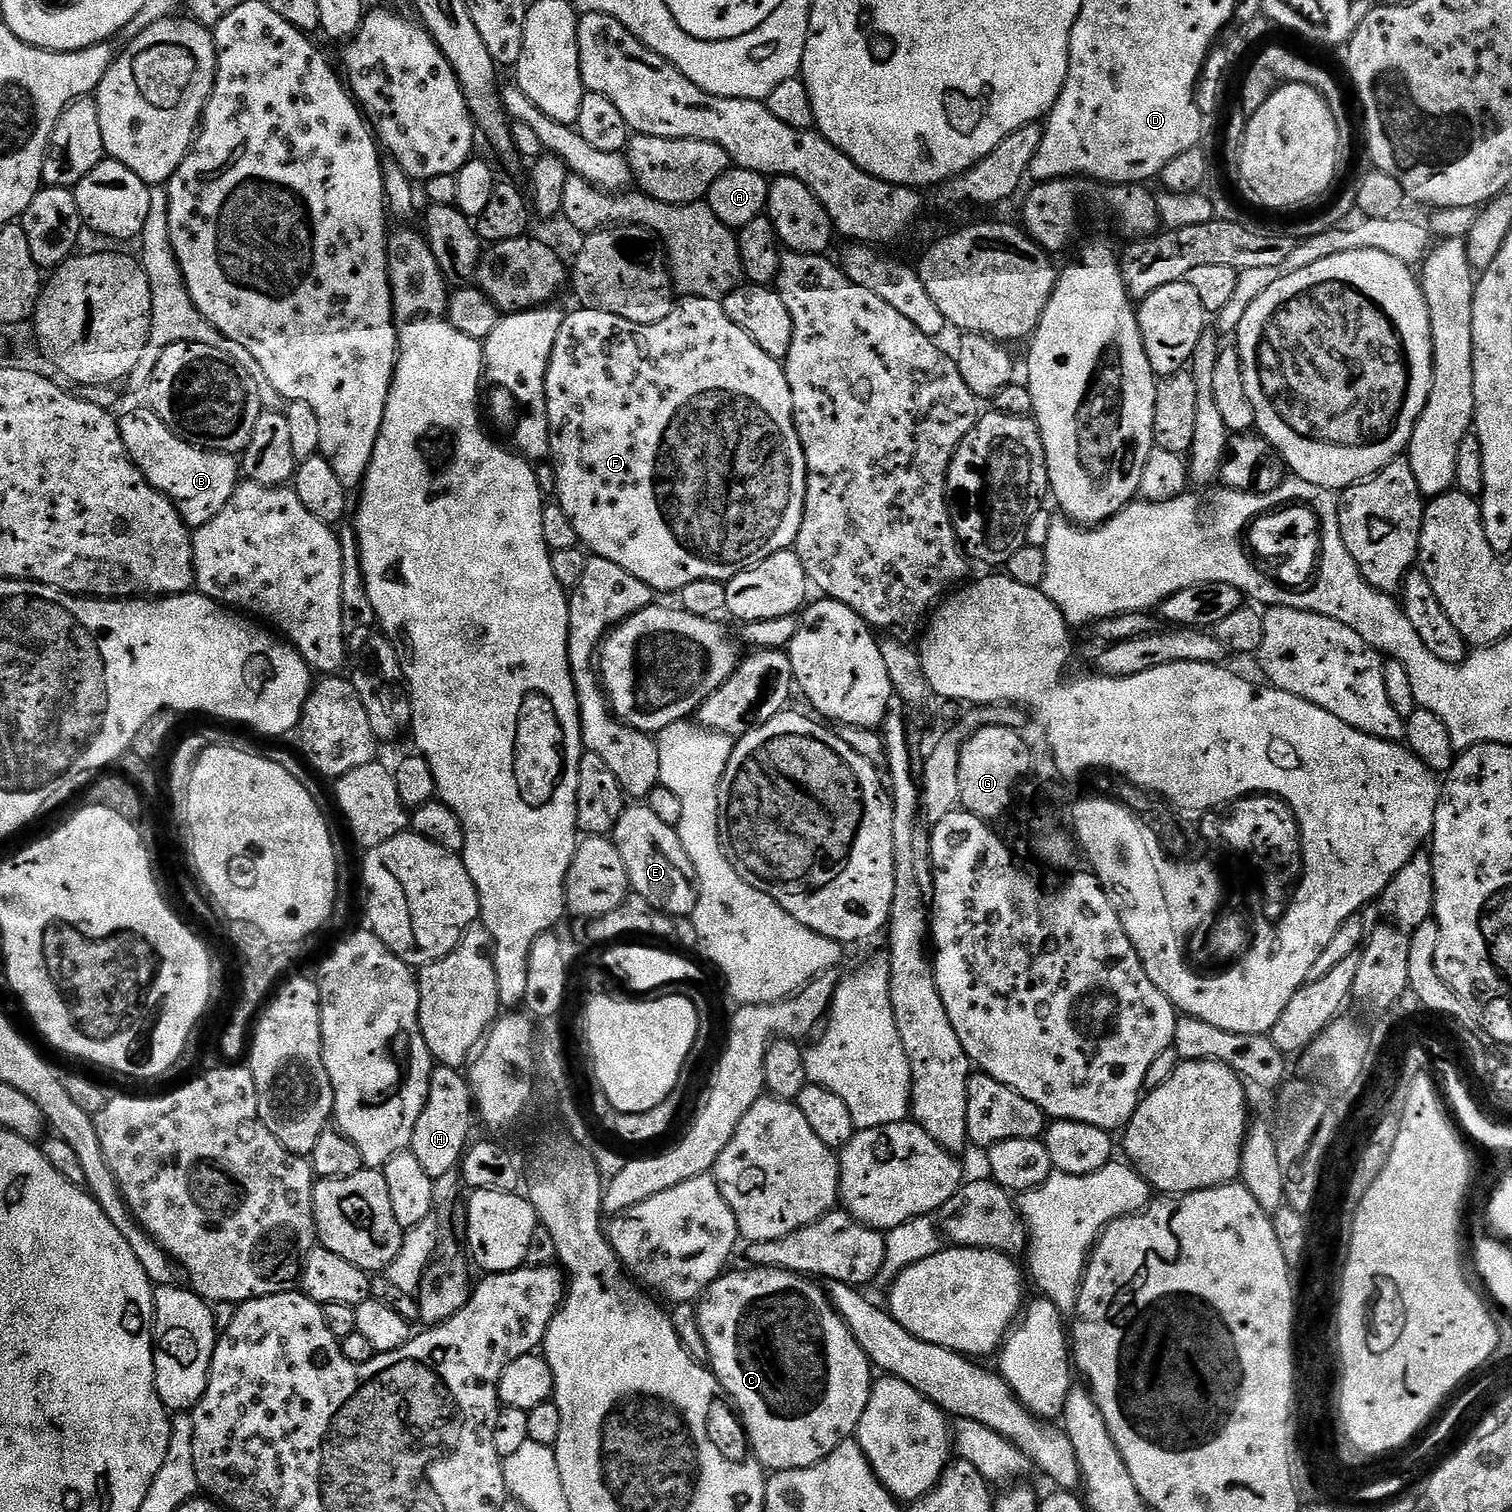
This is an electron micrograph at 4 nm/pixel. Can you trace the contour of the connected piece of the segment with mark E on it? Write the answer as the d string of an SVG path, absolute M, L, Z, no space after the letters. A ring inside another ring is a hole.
M628 806L618 818L610 839L616 845L618 854L622 854L628 887L635 895L646 898L646 902L654 906L656 911L665 912L673 918L691 917L696 908L696 878L690 858L686 850L682 850L680 836L673 825L662 822L662 818L658 818L658 814L646 806Z

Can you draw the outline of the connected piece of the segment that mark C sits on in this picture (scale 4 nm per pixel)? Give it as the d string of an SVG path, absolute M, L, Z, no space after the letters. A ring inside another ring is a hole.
M752 1266L747 1270L749 1272L725 1271L704 1291L704 1295L699 1297L696 1321L700 1327L702 1348L703 1351L708 1351L707 1363L712 1373L718 1378L725 1397L734 1405L734 1411L744 1426L744 1432L748 1436L748 1447L755 1463L761 1464L765 1470L772 1472L809 1468L819 1460L825 1460L840 1445L841 1440L855 1433L858 1422L862 1418L862 1410L866 1410L866 1402L870 1402L874 1366L869 1362L868 1355L864 1353L862 1346L858 1346L854 1334L850 1334L846 1322L836 1313L836 1307L828 1301L825 1289L815 1279L800 1276L797 1272L787 1272L781 1268Z

